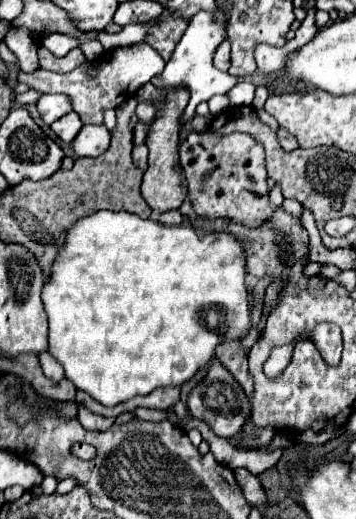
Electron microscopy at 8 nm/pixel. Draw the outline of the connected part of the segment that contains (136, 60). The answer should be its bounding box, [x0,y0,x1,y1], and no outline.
[17,43,165,123]

